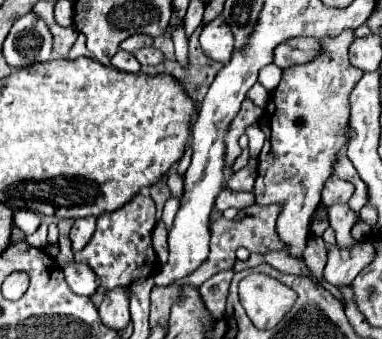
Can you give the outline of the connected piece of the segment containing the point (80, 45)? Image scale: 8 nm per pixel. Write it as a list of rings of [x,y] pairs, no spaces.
[[[83,33],[79,34],[76,44],[72,46],[72,50],[68,54],[68,58],[78,58],[80,56],[91,57],[91,53],[86,48],[86,37]]]

